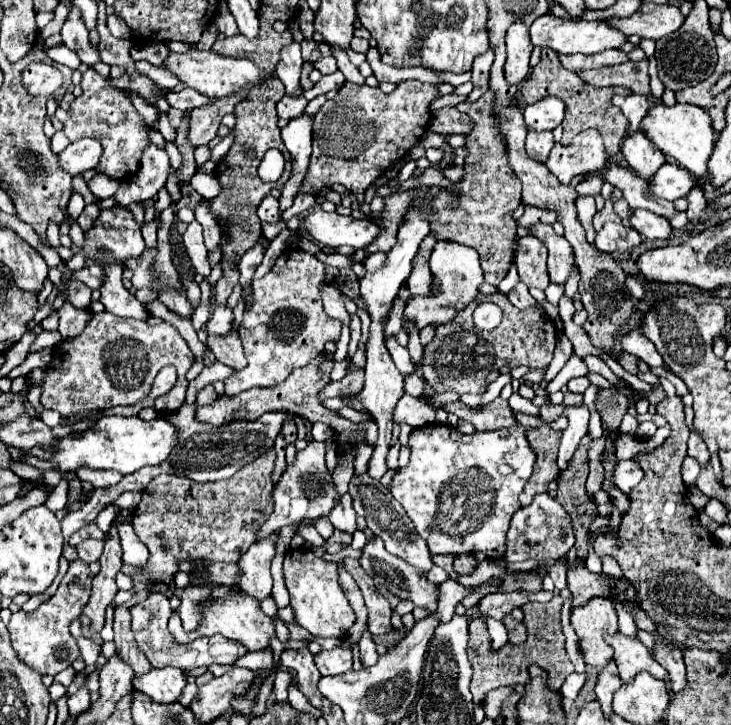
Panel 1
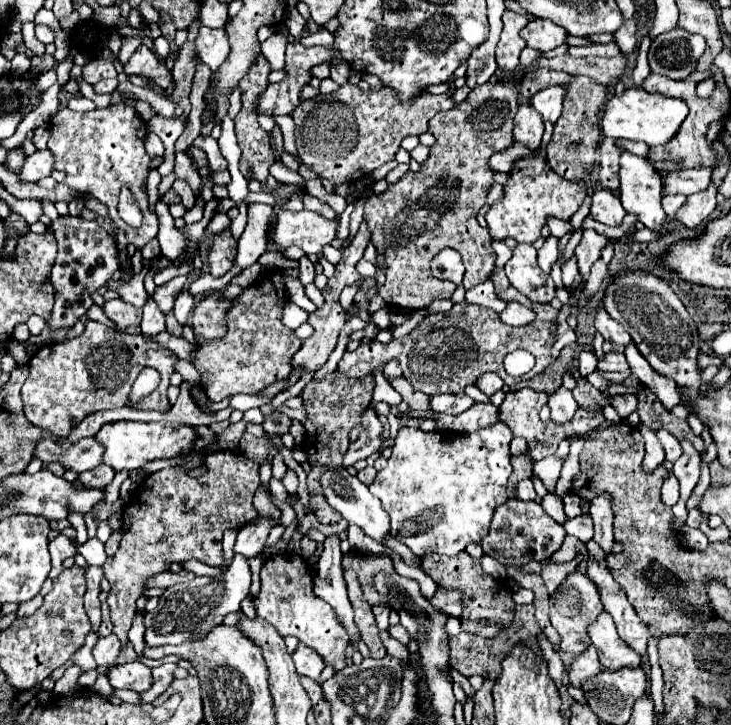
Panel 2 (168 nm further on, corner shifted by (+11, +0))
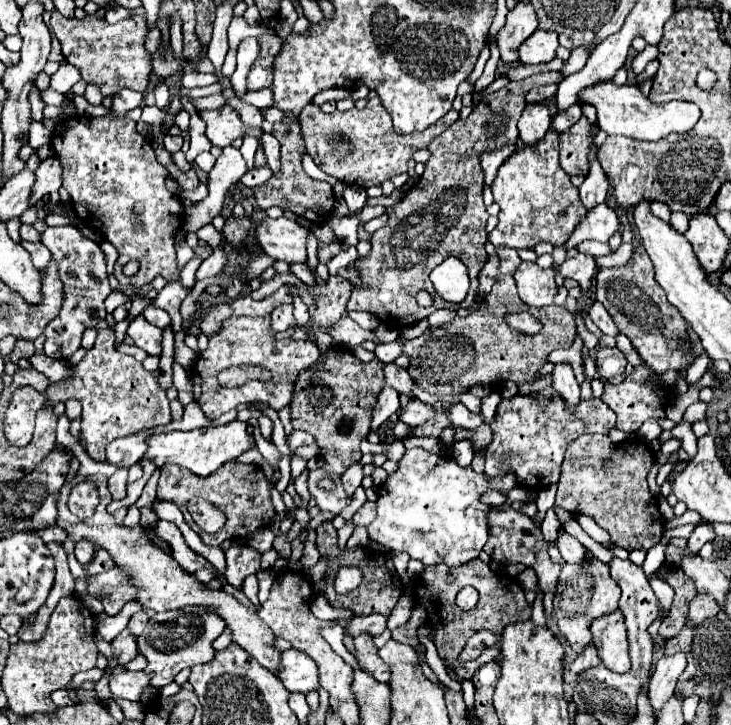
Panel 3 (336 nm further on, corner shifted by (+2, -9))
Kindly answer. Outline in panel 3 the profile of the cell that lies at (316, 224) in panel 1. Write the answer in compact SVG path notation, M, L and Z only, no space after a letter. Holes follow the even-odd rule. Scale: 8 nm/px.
M264 218L256 228L256 238L262 250L274 260L286 260L288 264L308 262L308 234L306 228L288 218Z

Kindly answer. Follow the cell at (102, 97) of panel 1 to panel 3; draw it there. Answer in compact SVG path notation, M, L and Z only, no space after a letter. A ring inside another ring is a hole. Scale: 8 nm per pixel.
M72 115L54 128L52 146L62 162L62 186L70 194L70 204L76 216L96 226L120 254L114 266L114 276L120 284L134 284L140 288L160 274L168 282L180 280L172 236L182 226L184 210L178 196L174 198L174 194L166 190L164 178L168 170L158 162L152 142L136 130L136 122L126 116L111 119ZM136 202L144 204L140 218L146 224L146 230L142 234L132 226L132 210ZM130 260L140 262L140 270L134 276L122 272Z

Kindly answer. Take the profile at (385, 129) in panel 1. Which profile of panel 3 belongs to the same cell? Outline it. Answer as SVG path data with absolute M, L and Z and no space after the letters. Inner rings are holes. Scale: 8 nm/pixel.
M376 96L376 98L370 98L366 108L362 110L358 108L352 108L346 112L336 110L332 114L324 114L316 104L308 104L298 116L298 122L302 126L306 152L314 158L314 162L318 164L322 172L336 176L348 186L370 188L402 172L408 172L408 160L412 158L412 154L420 148L426 148L438 134L442 134L458 118L460 114L456 110L450 110L434 126L428 126L422 132L404 136L394 130L388 110L382 106L380 98Z

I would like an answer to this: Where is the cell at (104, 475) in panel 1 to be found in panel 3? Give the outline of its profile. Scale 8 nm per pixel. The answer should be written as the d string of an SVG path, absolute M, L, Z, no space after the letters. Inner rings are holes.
M118 468L116 474L112 474L108 478L108 490L110 490L114 500L122 500L126 496L126 476L128 476L128 470Z

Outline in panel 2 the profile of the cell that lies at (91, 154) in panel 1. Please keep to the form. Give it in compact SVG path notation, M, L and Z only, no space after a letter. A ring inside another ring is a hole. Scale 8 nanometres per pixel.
M45 149L45 151L37 151L31 157L27 157L17 177L21 183L37 183L39 179L49 177L51 171L53 171L53 157Z

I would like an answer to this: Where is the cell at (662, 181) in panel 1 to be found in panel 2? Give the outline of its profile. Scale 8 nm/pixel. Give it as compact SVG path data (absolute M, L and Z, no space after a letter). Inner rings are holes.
M687 169L683 173L665 175L665 193L693 195L711 185L711 169Z

